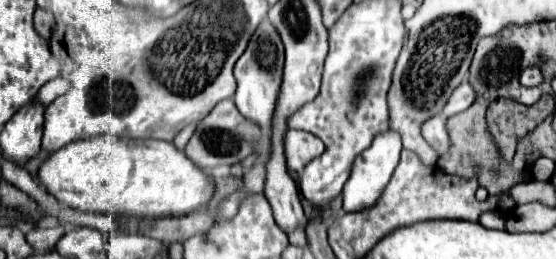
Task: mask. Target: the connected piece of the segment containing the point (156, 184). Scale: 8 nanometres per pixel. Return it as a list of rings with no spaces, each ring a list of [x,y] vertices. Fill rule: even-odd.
[[[112,134],[70,142],[38,168],[42,186],[62,204],[82,212],[108,212],[128,218],[188,214],[210,202],[214,186],[204,170],[164,140],[132,140]]]

